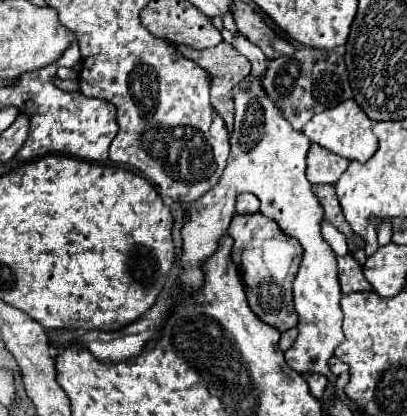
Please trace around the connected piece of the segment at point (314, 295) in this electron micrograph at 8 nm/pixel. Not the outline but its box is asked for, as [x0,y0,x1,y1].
[180,79,342,375]

